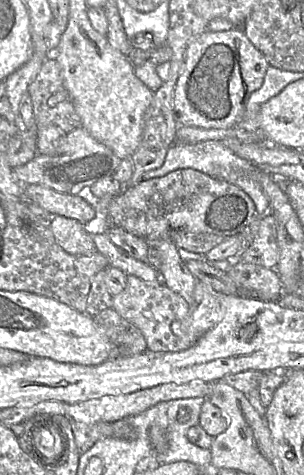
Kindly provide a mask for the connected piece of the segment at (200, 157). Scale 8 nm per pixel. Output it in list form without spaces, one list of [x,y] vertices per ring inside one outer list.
[[[204,141],[195,144],[175,143],[168,150],[163,165],[158,169],[144,173],[141,176],[141,180],[163,177],[170,172],[181,169],[193,169],[230,183],[236,183],[238,178],[247,178],[244,176],[255,176],[260,174],[261,171],[247,160],[235,155],[226,144],[220,141]]]

